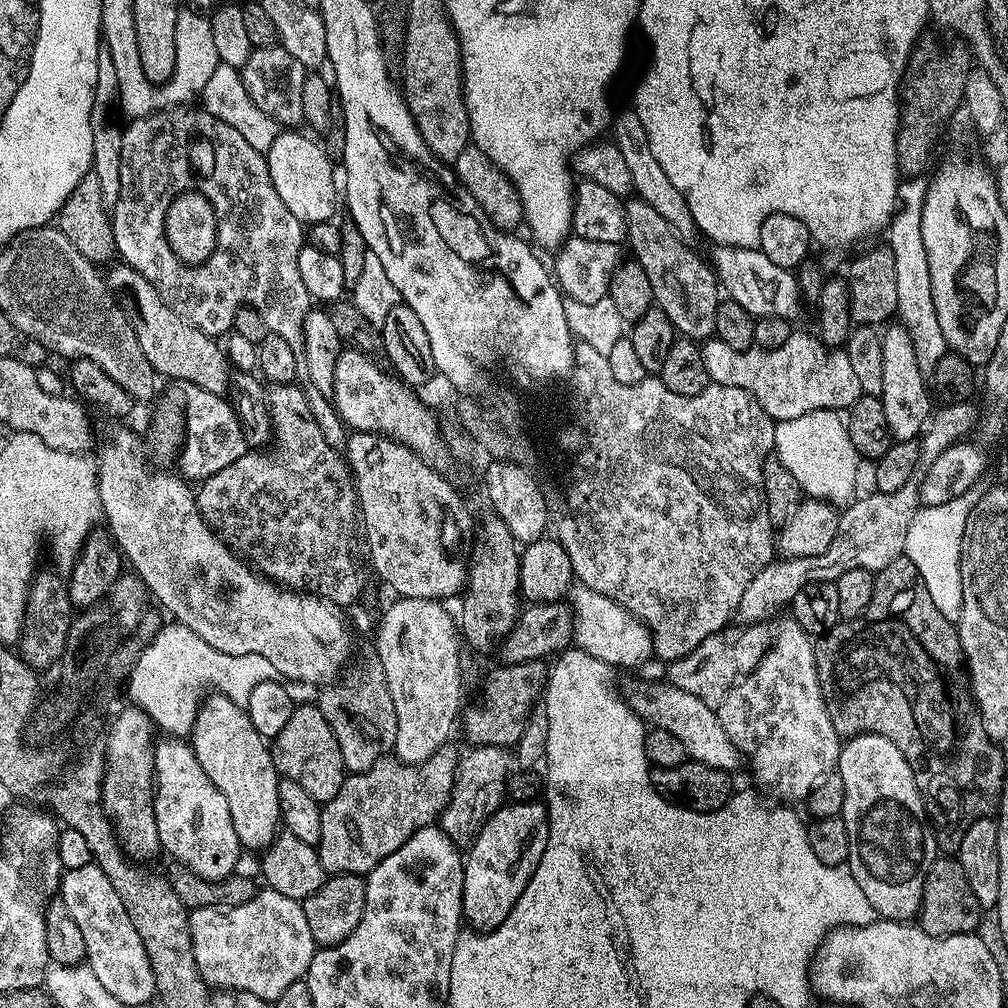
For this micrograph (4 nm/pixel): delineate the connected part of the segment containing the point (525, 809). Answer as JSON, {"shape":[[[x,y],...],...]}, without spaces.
{"shape":[[[540,802],[532,803],[505,803],[481,825],[472,844],[467,849],[466,855],[463,857],[462,910],[464,915],[462,920],[469,929],[489,932],[497,928],[510,914],[514,902],[518,902],[522,890],[526,890],[526,882],[530,882],[530,878],[546,850],[546,838],[548,837],[547,807]]]}

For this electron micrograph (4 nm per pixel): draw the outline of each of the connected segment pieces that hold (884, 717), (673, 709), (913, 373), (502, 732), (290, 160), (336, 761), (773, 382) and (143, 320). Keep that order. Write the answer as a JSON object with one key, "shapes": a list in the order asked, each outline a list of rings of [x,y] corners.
{"shapes":[[[[903,555],[894,558],[875,577],[874,594],[864,613],[853,620],[841,619],[815,641],[816,677],[830,722],[834,722],[834,730],[840,737],[873,732],[890,738],[902,750],[924,799],[937,849],[944,854],[956,854],[960,851],[962,834],[966,834],[969,826],[999,809],[1002,786],[1006,783],[1004,756],[988,739],[977,717],[964,716],[959,702],[952,700],[952,684],[948,681],[952,676],[952,656],[948,652],[960,652],[960,639],[955,623],[934,606],[918,570]]],[[[636,684],[626,692],[627,702],[637,716],[649,725],[670,730],[695,763],[720,768],[729,774],[735,773],[735,768],[742,764],[742,757],[734,742],[726,738],[717,709],[686,690],[661,684]]],[[[892,322],[892,323],[889,323],[887,325],[887,327],[885,327],[883,329],[883,332],[882,332],[882,335],[880,337],[880,341],[882,342],[882,394],[880,395],[880,401],[882,402],[882,410],[886,410],[886,424],[888,426],[890,426],[890,432],[892,434],[892,438],[893,438],[893,441],[897,441],[897,440],[916,440],[917,437],[919,437],[921,435],[921,433],[923,433],[930,417],[933,415],[933,412],[934,412],[934,407],[932,408],[932,400],[933,400],[933,397],[930,395],[930,392],[929,392],[929,396],[928,397],[928,392],[926,389],[924,389],[924,380],[925,380],[925,384],[926,384],[926,372],[920,368],[919,364],[918,364],[918,355],[915,354],[915,348],[914,348],[914,342],[911,340],[911,331],[909,331],[909,329],[907,327],[903,328],[902,325],[900,324],[896,324],[897,322]]],[[[545,661],[500,664],[486,676],[480,700],[465,707],[462,714],[462,728],[471,745],[515,747],[521,737],[521,727],[527,715],[535,707],[537,698],[547,685],[549,667]]],[[[282,130],[266,153],[268,173],[286,208],[305,225],[311,226],[333,219],[332,211],[338,204],[338,184],[332,181],[333,161],[327,155],[308,156],[308,140],[296,130]]],[[[297,703],[286,726],[278,730],[270,747],[277,772],[285,780],[298,782],[310,798],[327,802],[344,785],[346,769],[342,762],[342,750],[338,750],[338,738],[334,738],[334,730],[330,730],[327,718],[315,703]]],[[[794,330],[778,350],[761,350],[753,346],[746,352],[709,338],[703,341],[700,354],[711,383],[746,390],[762,406],[764,413],[777,423],[820,409],[844,412],[862,395],[847,351],[827,350],[824,342],[813,333]]],[[[123,262],[113,263],[112,266],[112,269],[107,269],[106,279],[113,289],[128,288],[129,294],[132,295],[132,304],[136,307],[134,316],[138,321],[135,325],[136,340],[142,346],[142,352],[152,369],[161,377],[184,380],[185,385],[193,384],[211,392],[227,393],[230,388],[230,365],[223,347],[176,311],[138,270]]]]}

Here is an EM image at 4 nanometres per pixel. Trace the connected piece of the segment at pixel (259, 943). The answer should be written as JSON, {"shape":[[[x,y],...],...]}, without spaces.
{"shape":[[[265,887],[257,891],[250,902],[233,908],[194,908],[188,914],[188,930],[192,935],[192,950],[196,966],[205,985],[216,990],[235,990],[249,992],[258,998],[275,1002],[278,994],[290,986],[290,982],[307,977],[308,967],[318,950],[318,945],[310,934],[310,925],[306,922],[304,905],[286,894],[278,894],[274,889]]]}

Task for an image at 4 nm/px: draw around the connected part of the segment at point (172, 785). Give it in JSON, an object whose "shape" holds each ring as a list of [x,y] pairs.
{"shape":[[[164,738],[155,745],[154,754],[154,818],[158,824],[158,838],[161,849],[172,855],[173,861],[186,865],[202,878],[207,880],[225,880],[237,871],[236,863],[240,860],[242,849],[238,842],[238,834],[234,834],[234,822],[230,822],[230,806],[226,806],[226,798],[222,798],[222,790],[206,778],[206,770],[198,766],[198,758],[194,754],[191,743],[184,744],[180,738]]]}

